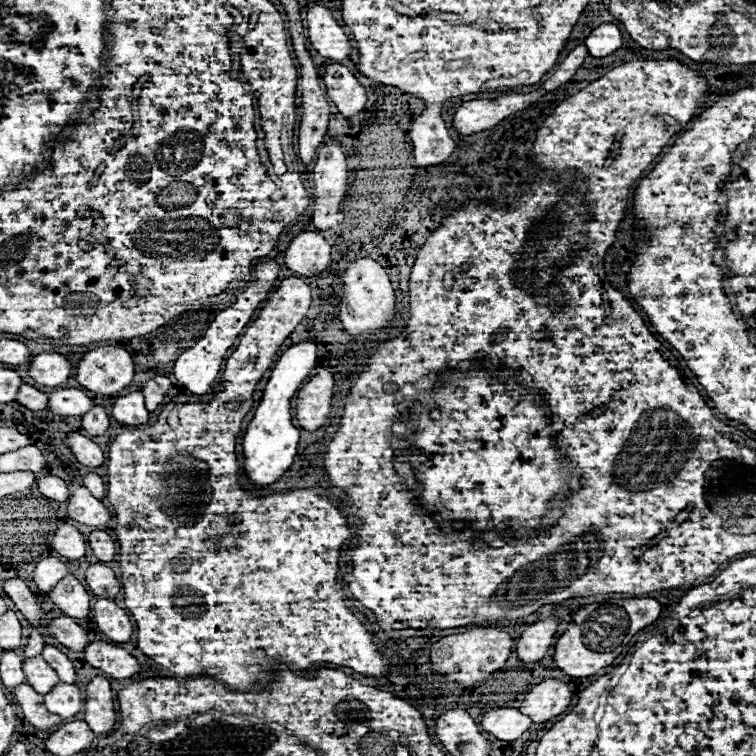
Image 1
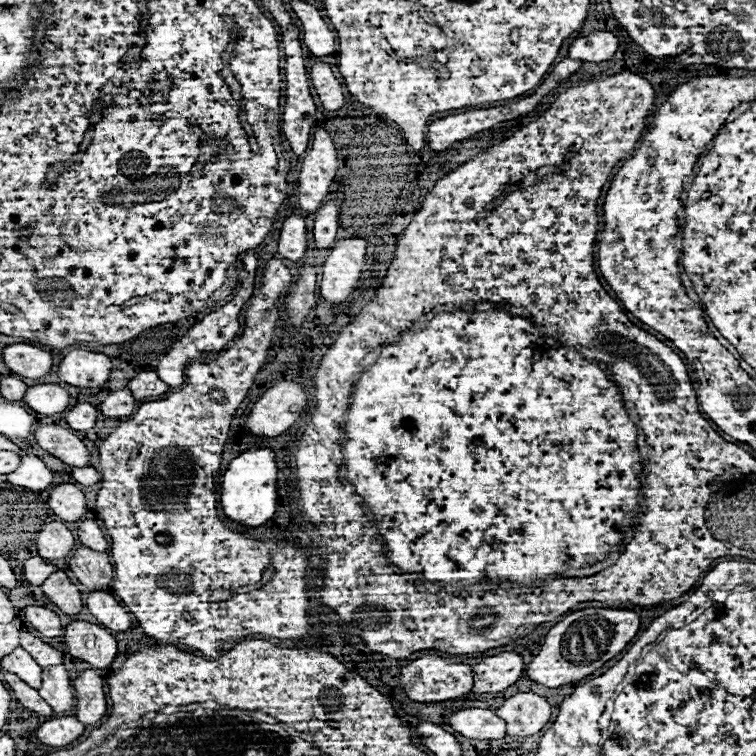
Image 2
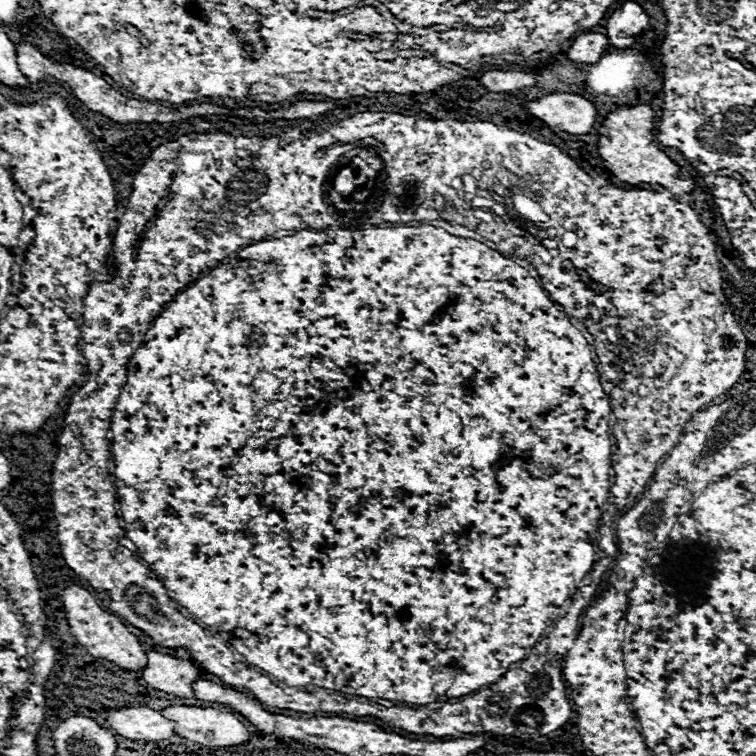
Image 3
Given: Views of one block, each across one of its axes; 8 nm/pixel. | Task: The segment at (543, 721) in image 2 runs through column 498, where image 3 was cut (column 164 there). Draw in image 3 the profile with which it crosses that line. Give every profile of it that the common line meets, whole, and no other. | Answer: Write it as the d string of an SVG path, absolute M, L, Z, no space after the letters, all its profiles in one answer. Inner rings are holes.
M166 706L160 710L176 724L176 734L202 746L238 746L248 742L248 730L230 712L220 712L210 706Z

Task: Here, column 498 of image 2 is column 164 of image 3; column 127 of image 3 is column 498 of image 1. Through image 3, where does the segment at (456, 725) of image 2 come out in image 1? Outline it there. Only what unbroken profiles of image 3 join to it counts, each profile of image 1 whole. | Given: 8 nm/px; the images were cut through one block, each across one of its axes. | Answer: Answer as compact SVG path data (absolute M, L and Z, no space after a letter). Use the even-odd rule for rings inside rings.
M496 708L482 716L482 728L504 742L518 740L532 726L532 718L518 708Z

